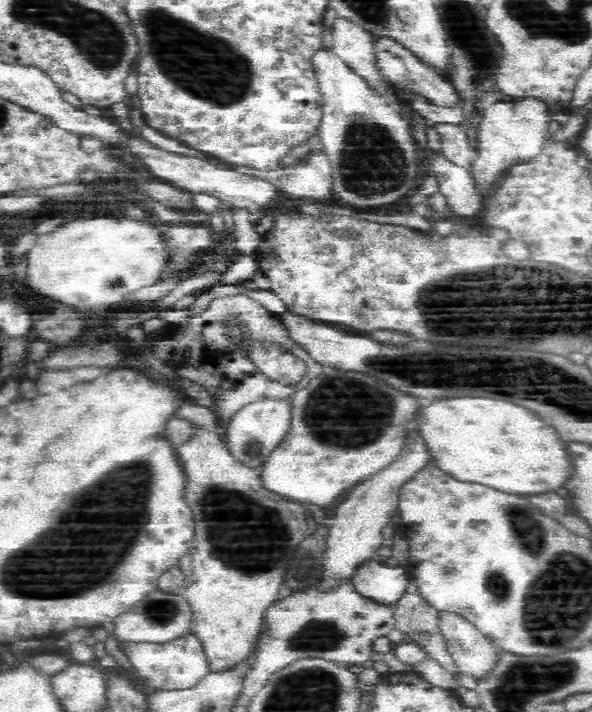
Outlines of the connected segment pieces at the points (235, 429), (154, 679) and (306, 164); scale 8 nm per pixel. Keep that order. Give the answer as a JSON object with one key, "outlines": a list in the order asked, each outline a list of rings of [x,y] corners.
{"outlines":[[[[267,398],[240,408],[226,427],[227,447],[236,459],[252,468],[262,467],[290,433],[295,404],[292,398]]],[[[192,636],[168,644],[125,644],[125,652],[134,666],[134,671],[158,691],[186,690],[195,687],[209,674],[208,663],[201,644]]],[[[312,149],[308,151],[306,158],[296,161],[294,166],[284,165],[272,170],[260,170],[248,166],[233,165],[232,170],[238,173],[252,175],[263,180],[266,184],[273,186],[282,192],[286,197],[292,196],[304,199],[313,198],[312,201],[323,201],[331,203],[331,186],[332,186],[332,163],[327,156],[327,152],[322,149]]]]}

